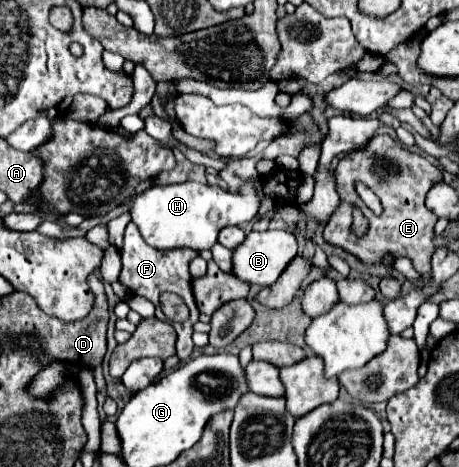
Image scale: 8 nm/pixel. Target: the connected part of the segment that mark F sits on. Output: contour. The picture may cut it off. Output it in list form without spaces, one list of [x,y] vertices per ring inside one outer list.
[[[128,223],[126,233],[124,233],[124,245],[120,249],[120,259],[122,259],[122,271],[120,271],[120,283],[134,295],[140,295],[148,301],[152,301],[156,305],[156,317],[164,319],[164,313],[158,307],[158,295],[162,291],[170,291],[176,293],[184,299],[184,303],[190,309],[190,319],[184,323],[172,323],[176,333],[178,333],[178,341],[176,341],[176,351],[180,361],[186,361],[194,349],[192,343],[192,325],[198,321],[198,307],[194,303],[194,297],[190,293],[190,273],[188,273],[188,263],[196,257],[198,253],[194,253],[194,249],[170,249],[170,251],[158,251],[150,245],[146,245],[146,241],[142,241],[142,235],[138,233],[138,227],[134,223]]]

